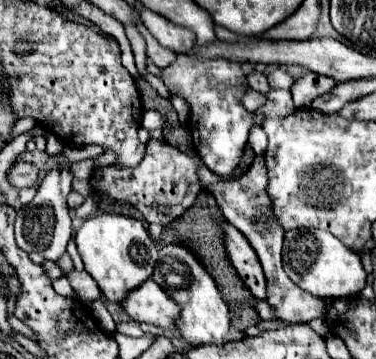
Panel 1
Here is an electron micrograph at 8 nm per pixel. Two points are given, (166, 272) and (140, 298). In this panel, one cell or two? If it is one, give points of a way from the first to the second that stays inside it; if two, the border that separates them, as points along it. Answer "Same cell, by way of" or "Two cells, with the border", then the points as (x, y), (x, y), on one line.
Two cells, with the border (152, 278), (159, 287), (168, 291), (169, 297), (172, 297), (178, 306), (181, 306), (176, 329)

